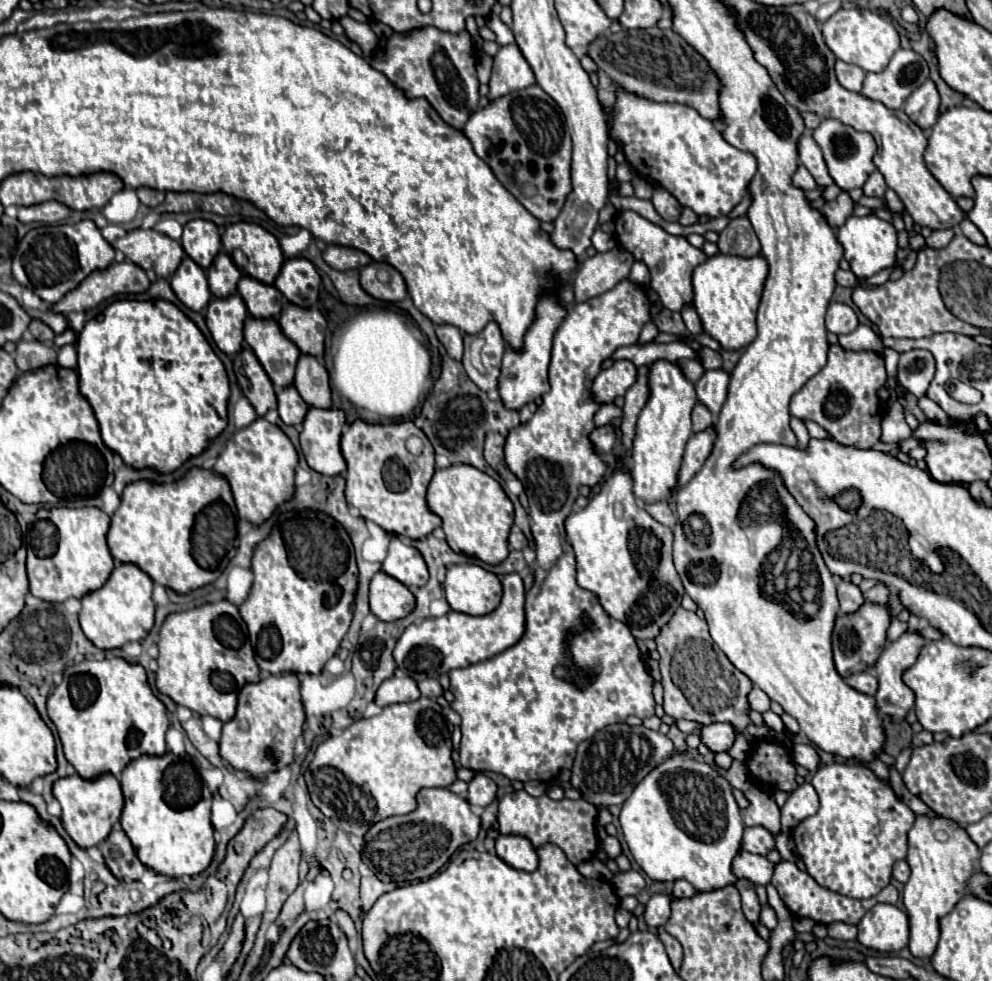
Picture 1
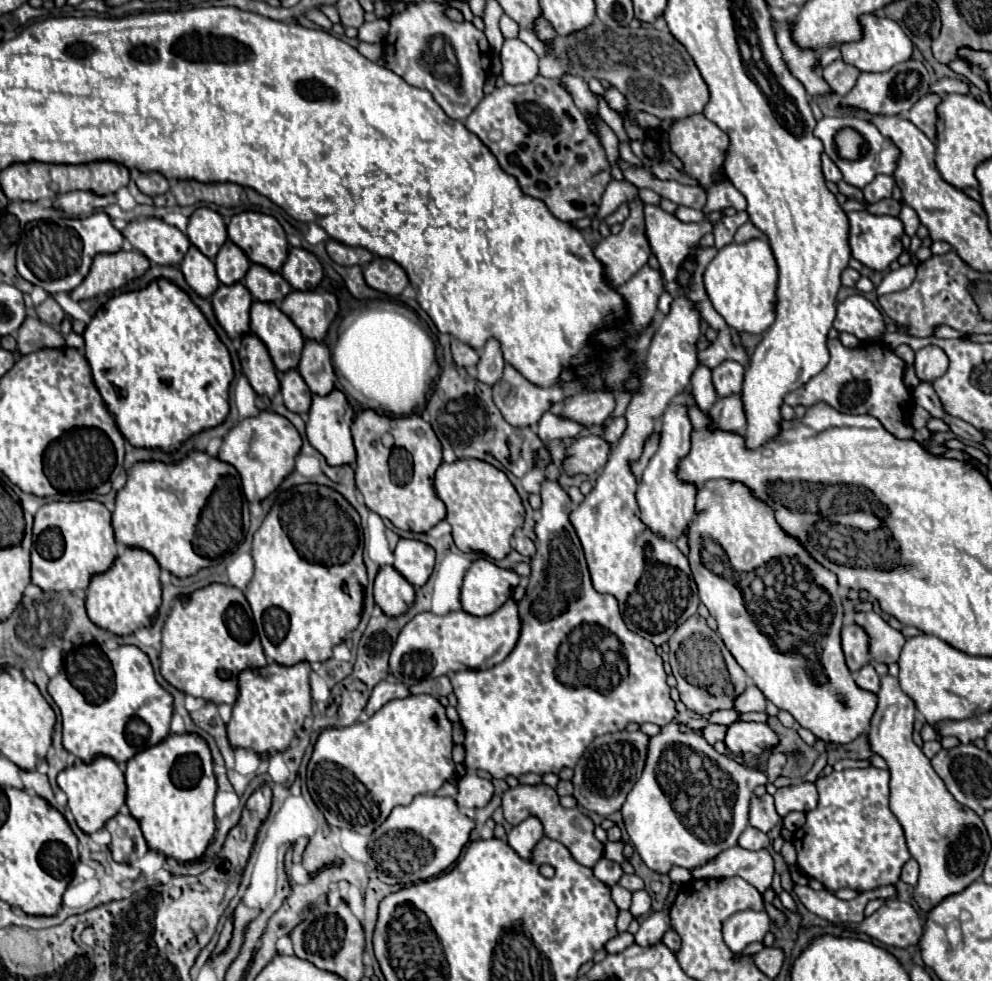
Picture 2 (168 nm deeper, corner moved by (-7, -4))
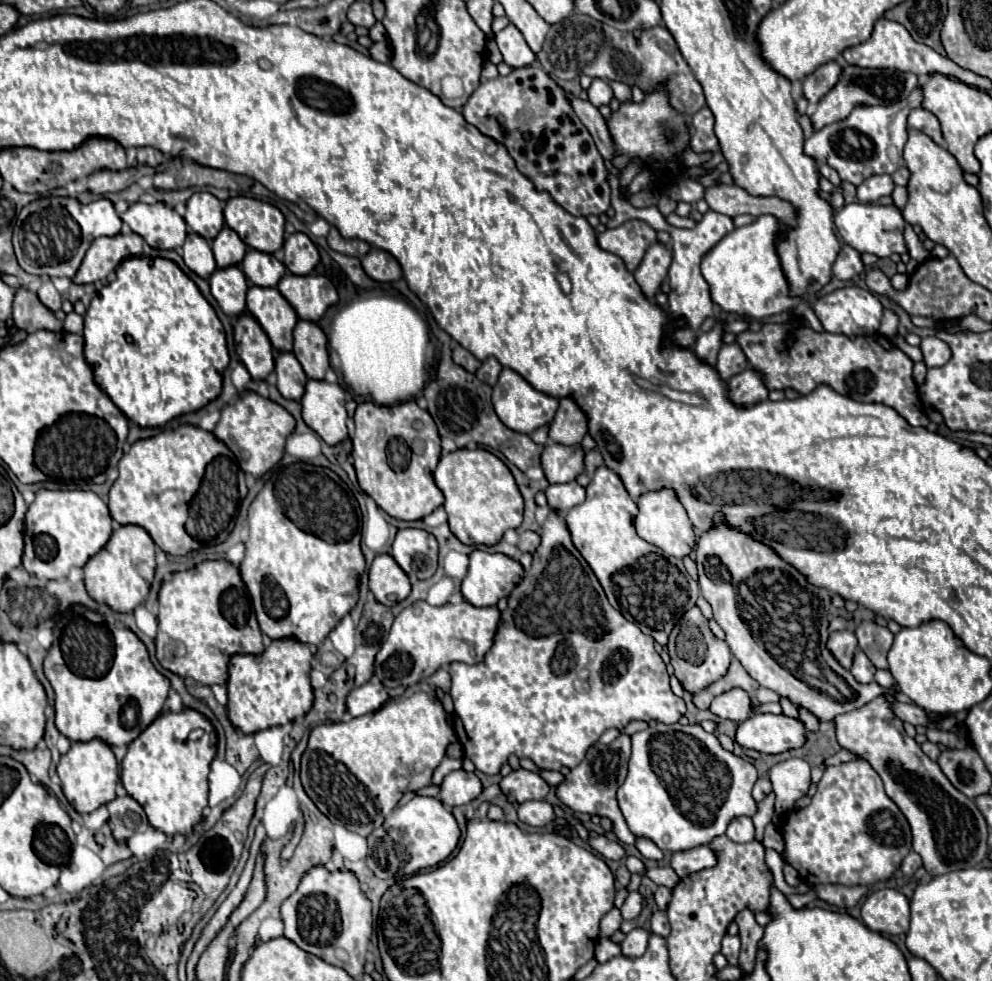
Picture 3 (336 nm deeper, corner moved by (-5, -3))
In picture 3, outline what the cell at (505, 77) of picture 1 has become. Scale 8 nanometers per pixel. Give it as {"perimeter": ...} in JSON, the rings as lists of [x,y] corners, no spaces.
{"perimeter":[[[509,23],[505,29],[501,29],[495,35],[495,41],[497,41],[499,51],[503,53],[503,59],[507,65],[523,67],[523,65],[529,65],[535,61],[533,51],[529,49],[525,37],[521,35],[521,31],[515,25]]]}

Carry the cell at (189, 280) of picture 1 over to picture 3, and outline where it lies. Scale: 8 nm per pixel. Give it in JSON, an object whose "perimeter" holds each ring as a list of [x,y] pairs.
{"perimeter":[[[197,233],[187,235],[183,243],[183,259],[191,271],[195,271],[199,277],[205,277],[205,279],[217,269],[209,241]]]}

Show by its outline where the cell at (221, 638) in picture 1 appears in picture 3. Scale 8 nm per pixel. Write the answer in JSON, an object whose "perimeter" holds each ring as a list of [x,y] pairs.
{"perimeter":[[[201,561],[199,565],[187,571],[171,573],[171,579],[161,583],[159,591],[159,631],[155,637],[157,659],[159,663],[173,671],[179,677],[193,677],[201,685],[223,685],[227,681],[227,663],[235,653],[253,653],[259,655],[263,647],[263,633],[259,629],[251,597],[247,595],[247,587],[239,575],[239,569],[225,561]]]}

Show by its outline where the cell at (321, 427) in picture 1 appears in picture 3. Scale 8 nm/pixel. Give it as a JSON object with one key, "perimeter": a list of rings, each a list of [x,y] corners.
{"perimeter":[[[309,379],[301,397],[305,423],[329,445],[337,445],[347,437],[347,411],[343,399],[343,389],[325,379]]]}

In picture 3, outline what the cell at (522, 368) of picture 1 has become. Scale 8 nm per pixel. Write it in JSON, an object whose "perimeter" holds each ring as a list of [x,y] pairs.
{"perimeter":[[[507,367],[501,371],[499,381],[493,387],[491,401],[493,401],[495,413],[501,419],[501,423],[505,427],[509,427],[511,431],[525,433],[525,435],[529,435],[531,431],[543,427],[547,423],[551,423],[551,419],[553,419],[553,415],[557,411],[557,405],[559,405],[557,399],[553,399],[553,397],[549,397],[549,395],[533,389],[519,373],[515,373],[513,369],[507,369]]]}

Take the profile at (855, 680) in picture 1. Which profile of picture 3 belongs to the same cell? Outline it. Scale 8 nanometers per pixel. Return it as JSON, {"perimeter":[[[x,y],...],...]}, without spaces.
{"perimeter":[[[859,649],[855,651],[851,673],[853,673],[853,677],[855,677],[859,683],[871,683],[871,681],[873,681],[875,667],[873,667],[873,663],[867,659],[867,655],[865,655],[863,651],[859,651]]]}

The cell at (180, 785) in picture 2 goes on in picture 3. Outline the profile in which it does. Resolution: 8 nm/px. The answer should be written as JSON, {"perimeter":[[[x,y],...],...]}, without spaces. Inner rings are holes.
{"perimeter":[[[183,709],[179,713],[163,711],[145,731],[139,733],[137,739],[133,739],[127,745],[127,755],[121,761],[121,781],[127,789],[127,793],[141,803],[141,807],[147,813],[149,823],[155,829],[161,829],[167,835],[183,833],[187,835],[203,817],[203,807],[207,807],[207,775],[209,775],[209,763],[215,757],[217,751],[217,733],[207,717],[203,717],[195,709]],[[197,727],[207,727],[205,735],[197,741],[189,739],[189,733]]]}

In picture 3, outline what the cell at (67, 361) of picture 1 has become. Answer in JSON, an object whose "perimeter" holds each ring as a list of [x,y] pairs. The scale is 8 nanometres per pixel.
{"perimeter":[[[75,311],[67,313],[67,317],[65,317],[65,331],[69,331],[69,333],[83,333],[83,317],[77,315]]]}

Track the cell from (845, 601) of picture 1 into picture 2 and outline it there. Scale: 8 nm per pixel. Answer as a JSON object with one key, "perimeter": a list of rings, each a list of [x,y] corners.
{"perimeter":[[[855,612],[853,614],[855,624],[867,630],[871,636],[871,658],[877,662],[897,662],[899,652],[905,644],[905,636],[897,630],[893,630],[879,614],[875,612]]]}

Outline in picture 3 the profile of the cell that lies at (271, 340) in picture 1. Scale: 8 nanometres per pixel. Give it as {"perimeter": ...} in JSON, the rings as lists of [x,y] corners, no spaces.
{"perimeter":[[[251,285],[247,291],[247,311],[261,323],[277,351],[293,349],[293,329],[297,313],[277,287]]]}

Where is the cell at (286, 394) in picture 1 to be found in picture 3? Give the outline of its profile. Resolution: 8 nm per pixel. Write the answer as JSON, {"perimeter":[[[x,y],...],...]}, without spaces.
{"perimeter":[[[291,351],[275,353],[275,373],[277,373],[277,389],[281,391],[281,395],[299,401],[305,391],[307,375]]]}

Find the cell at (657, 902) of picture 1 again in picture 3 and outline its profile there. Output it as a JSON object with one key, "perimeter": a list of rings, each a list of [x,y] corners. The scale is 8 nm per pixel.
{"perimeter":[[[639,927],[633,929],[621,941],[621,955],[625,955],[625,957],[639,957],[639,955],[643,955],[643,951],[647,949],[647,939],[649,939],[647,931],[643,931]]]}

